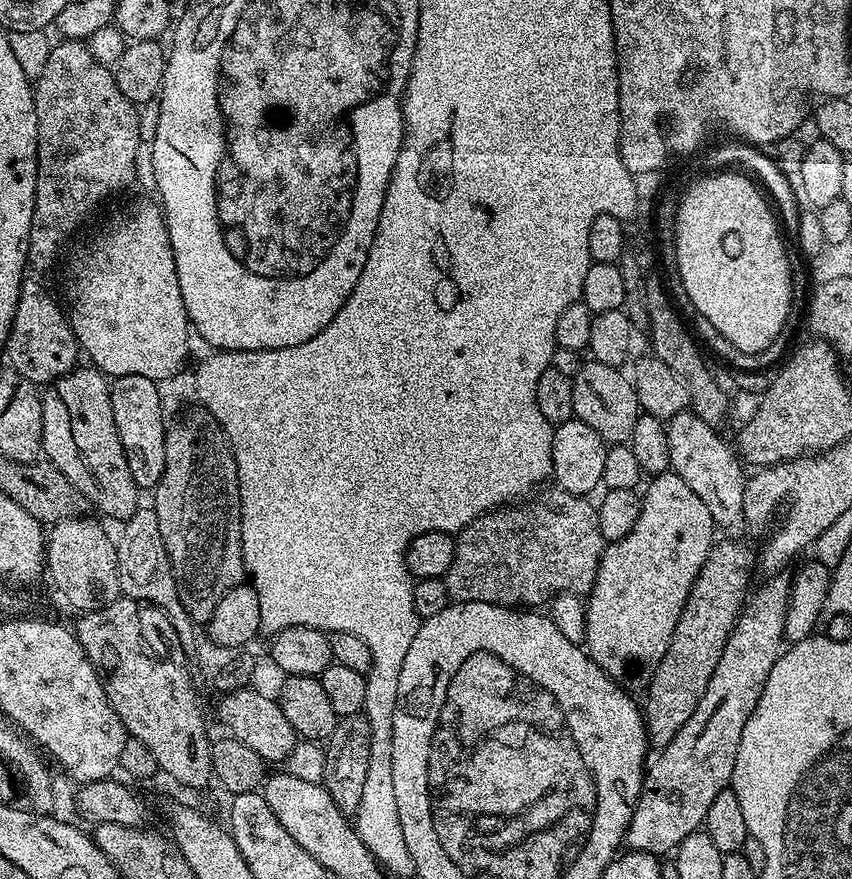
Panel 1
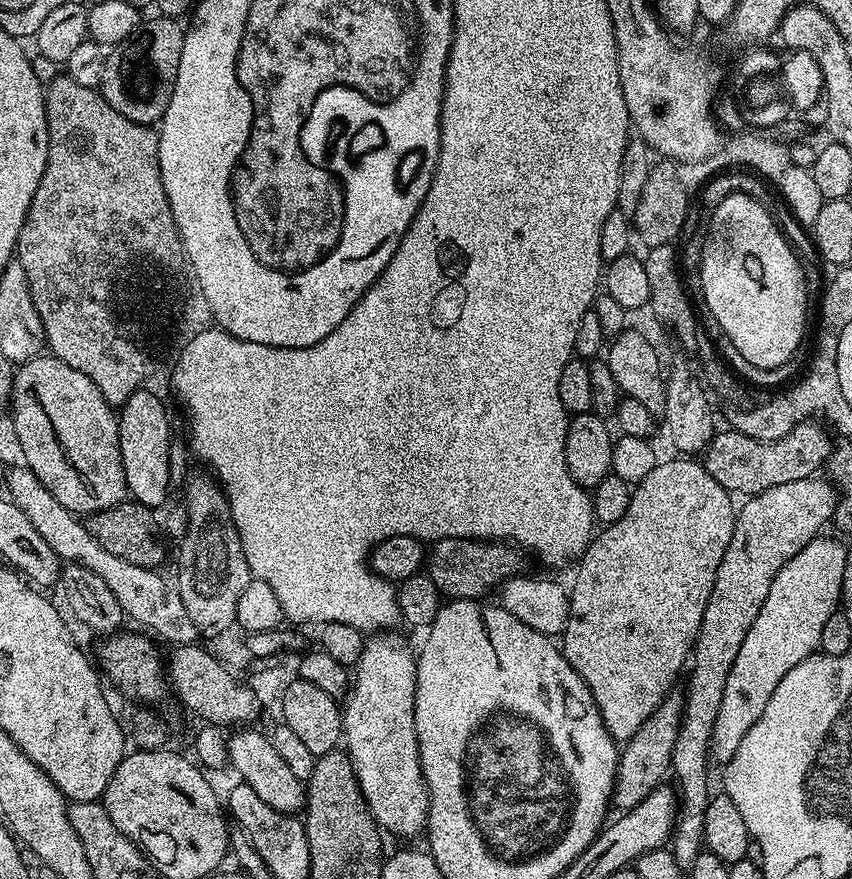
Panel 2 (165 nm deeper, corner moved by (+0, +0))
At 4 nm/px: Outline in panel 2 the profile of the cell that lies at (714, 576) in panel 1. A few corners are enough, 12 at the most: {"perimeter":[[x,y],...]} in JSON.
{"perimeter":[[669,694],[619,749],[611,803],[627,810],[672,771],[684,698]]}

